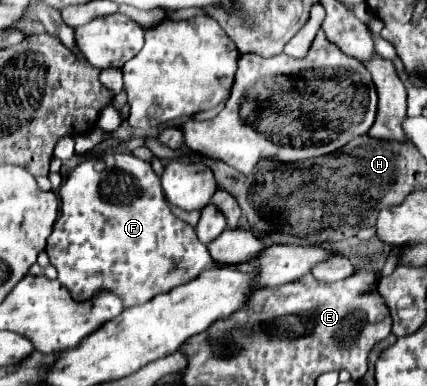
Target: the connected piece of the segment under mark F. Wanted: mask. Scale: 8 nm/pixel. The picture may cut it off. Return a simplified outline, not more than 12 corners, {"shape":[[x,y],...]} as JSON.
{"shape":[[87,158],[45,252],[127,308],[211,266],[149,162]]}

